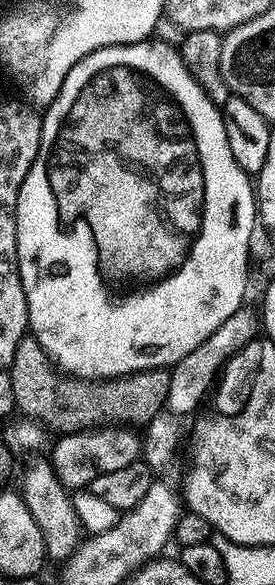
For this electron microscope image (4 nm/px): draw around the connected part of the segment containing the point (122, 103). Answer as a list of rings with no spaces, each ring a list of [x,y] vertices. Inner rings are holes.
[[[149,39],[138,43],[130,43],[129,45],[111,45],[110,47],[96,49],[90,55],[83,57],[69,71],[58,91],[58,95],[52,100],[51,105],[43,110],[40,122],[38,155],[30,167],[18,195],[18,203],[16,204],[16,258],[18,259],[20,278],[22,279],[22,287],[28,304],[28,327],[31,336],[36,337],[41,347],[48,352],[49,357],[64,372],[72,374],[73,377],[121,377],[127,373],[137,373],[143,369],[175,367],[179,361],[186,359],[186,355],[190,355],[190,351],[194,351],[194,347],[206,343],[206,339],[210,339],[210,335],[214,335],[214,331],[218,331],[218,327],[222,327],[222,323],[226,323],[226,319],[230,319],[230,315],[234,315],[245,304],[243,302],[244,292],[248,289],[248,261],[250,261],[248,244],[250,243],[250,233],[257,223],[258,202],[254,181],[249,174],[242,171],[242,167],[238,167],[233,153],[230,152],[230,143],[226,140],[226,127],[224,126],[224,115],[221,106],[215,105],[206,95],[206,91],[202,91],[202,87],[196,82],[194,75],[190,75],[190,71],[184,65],[179,48],[170,41]]]

